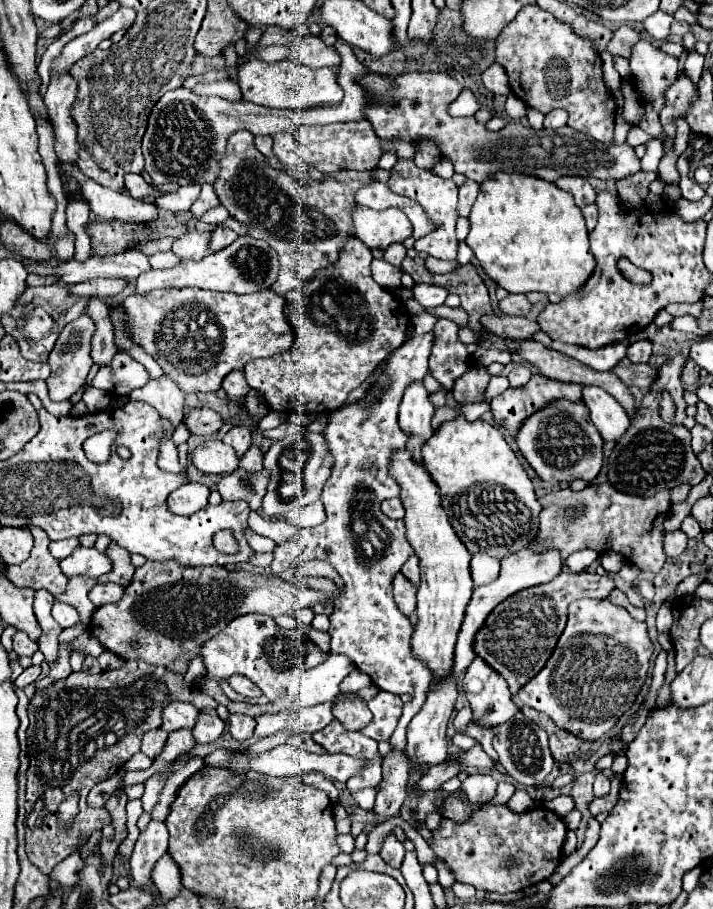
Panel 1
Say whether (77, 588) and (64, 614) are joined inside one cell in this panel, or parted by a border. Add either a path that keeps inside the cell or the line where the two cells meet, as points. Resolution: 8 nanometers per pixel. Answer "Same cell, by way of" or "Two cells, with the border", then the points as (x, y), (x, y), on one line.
Two cells, with the border (55, 600), (63, 601), (64, 603), (67, 603), (68, 605), (74, 607), (74, 609), (76, 609), (77, 611), (77, 614), (80, 616), (81, 622)

